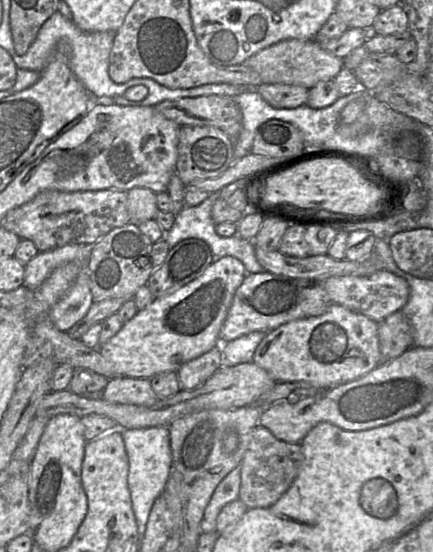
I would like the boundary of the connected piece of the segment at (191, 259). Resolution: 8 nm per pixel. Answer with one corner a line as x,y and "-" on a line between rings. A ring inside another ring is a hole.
198,238
185,239
169,250
164,262
152,273
146,285
154,298
165,296
201,276
212,262
213,255
205,241

